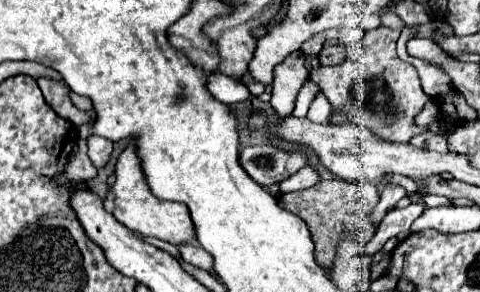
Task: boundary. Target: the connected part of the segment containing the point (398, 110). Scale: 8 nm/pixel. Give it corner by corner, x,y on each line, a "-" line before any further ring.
388,27
368,31
360,43
348,49
346,59
340,65
320,65
310,73
312,81
316,81
316,85
334,109
332,123
340,125
358,117
360,127
366,125
372,133
394,143
408,143
416,133
422,133
426,129
450,137
454,133
452,125
438,121
434,121
430,127
414,125
414,117
422,111
424,103
428,101
428,95
424,95
422,91
416,69
410,63
398,59
396,55
398,33
400,31

